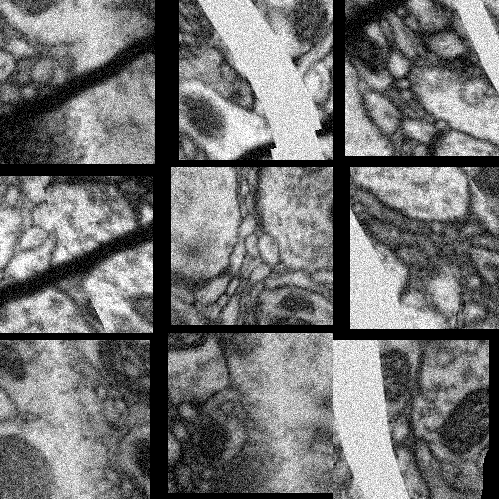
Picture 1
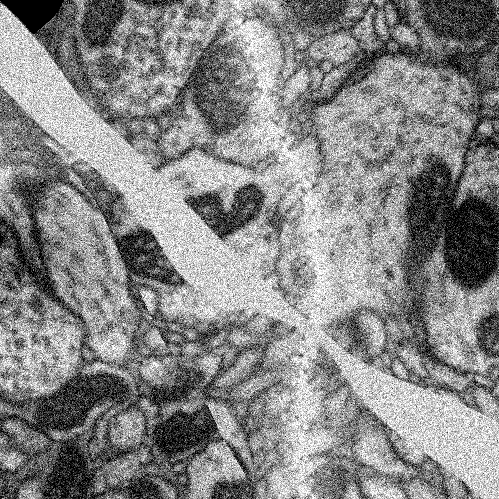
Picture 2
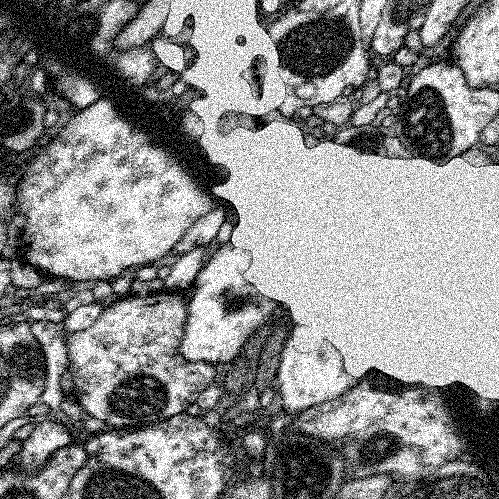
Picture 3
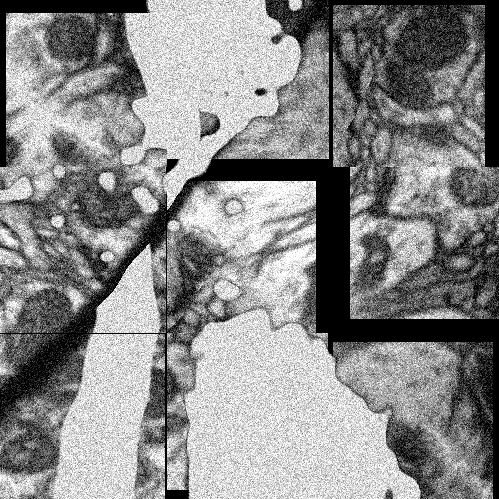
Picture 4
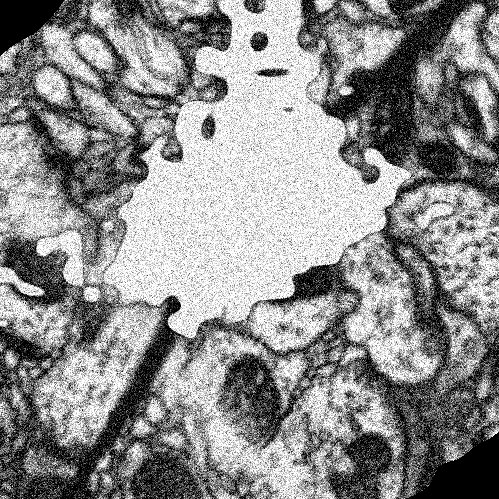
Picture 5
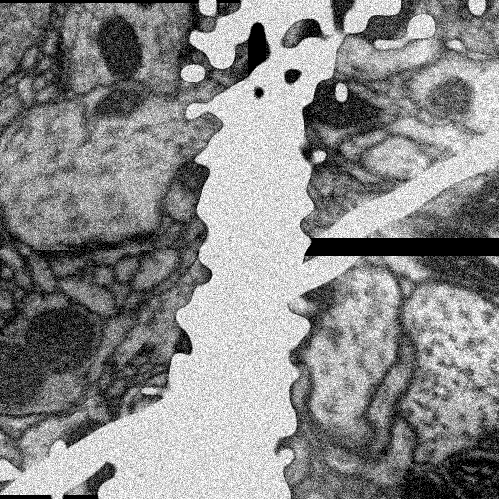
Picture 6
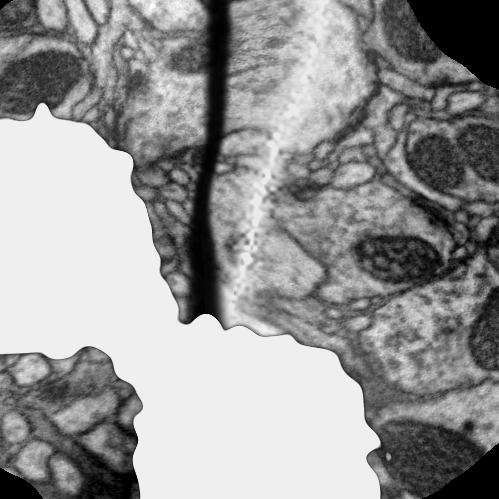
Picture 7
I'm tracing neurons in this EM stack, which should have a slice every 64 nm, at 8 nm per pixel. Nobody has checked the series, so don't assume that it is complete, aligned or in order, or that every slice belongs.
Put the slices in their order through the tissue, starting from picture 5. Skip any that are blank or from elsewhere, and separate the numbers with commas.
5, 6, 2, 7, 4, 3, 1

